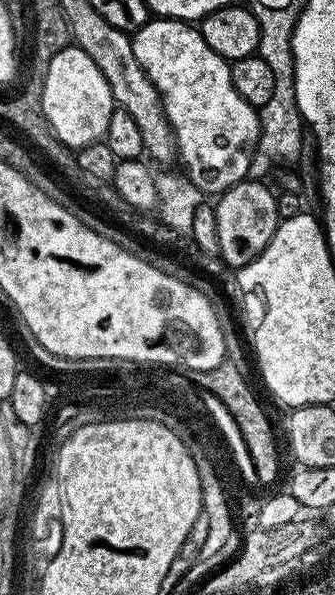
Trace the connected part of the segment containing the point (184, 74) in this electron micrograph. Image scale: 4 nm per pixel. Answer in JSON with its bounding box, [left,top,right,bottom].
[132,17,261,197]

